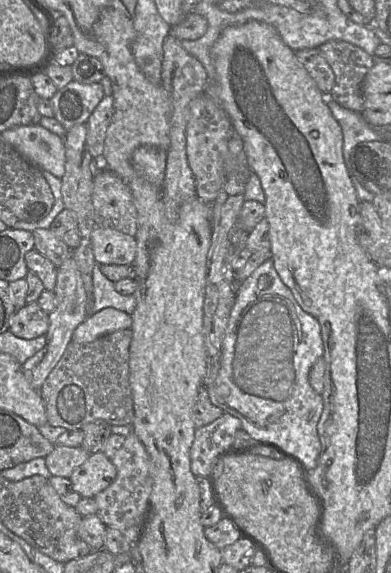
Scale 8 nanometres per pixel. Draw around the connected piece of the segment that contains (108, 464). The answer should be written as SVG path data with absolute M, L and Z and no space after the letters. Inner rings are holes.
M103 452L90 454L88 459L70 476L75 492L83 498L94 498L116 479L117 469Z

